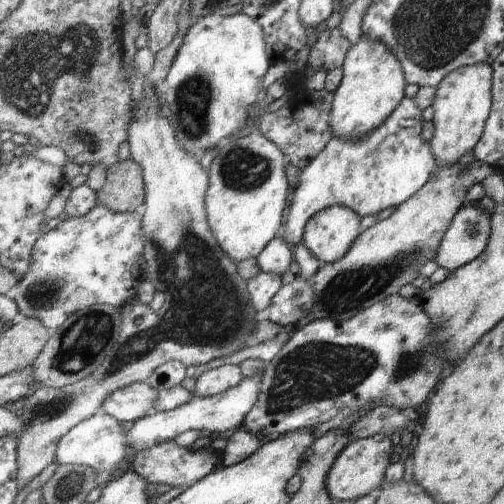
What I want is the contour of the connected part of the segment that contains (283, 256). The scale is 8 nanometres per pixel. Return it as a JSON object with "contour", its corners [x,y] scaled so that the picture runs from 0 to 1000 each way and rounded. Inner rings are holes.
{"contour":[[[554,466],[526,484],[506,516],[514,538],[552,544],[563,556],[573,552],[583,538],[581,522],[577,522],[577,496]]]}

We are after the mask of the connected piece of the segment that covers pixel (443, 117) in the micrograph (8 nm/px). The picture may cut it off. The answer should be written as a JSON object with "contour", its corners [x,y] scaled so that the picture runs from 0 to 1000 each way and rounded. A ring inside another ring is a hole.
{"contour":[[[946,125],[905,135],[871,161],[855,204],[859,214],[855,242],[861,246],[861,258],[847,280],[867,327],[907,323],[913,310],[946,286],[968,222],[974,218],[974,153],[972,129]]]}

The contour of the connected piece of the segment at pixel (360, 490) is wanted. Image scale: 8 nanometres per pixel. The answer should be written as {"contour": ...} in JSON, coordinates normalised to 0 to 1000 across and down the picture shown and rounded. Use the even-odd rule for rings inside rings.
{"contour":[[[746,861],[718,871],[700,871],[685,883],[685,889],[665,907],[661,921],[643,948],[645,968],[657,990],[700,996],[720,982],[746,978],[760,956],[758,944],[778,913],[782,885],[772,869],[758,861]]]}

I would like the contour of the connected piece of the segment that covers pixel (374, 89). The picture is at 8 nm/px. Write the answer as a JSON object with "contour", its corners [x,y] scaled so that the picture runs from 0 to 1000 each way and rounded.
{"contour":[[[716,67],[685,105],[679,153],[659,183],[653,250],[661,272],[698,280],[746,256],[802,192],[806,163],[792,123],[758,83]]]}

